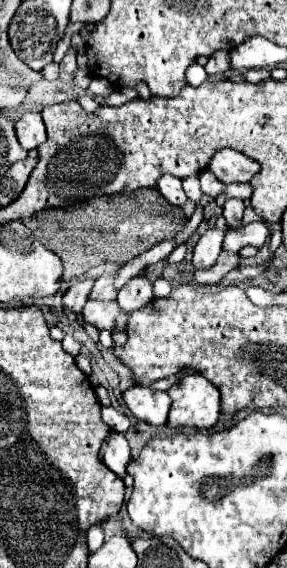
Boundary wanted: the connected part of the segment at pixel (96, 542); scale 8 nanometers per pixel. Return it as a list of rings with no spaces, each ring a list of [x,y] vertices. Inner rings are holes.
[[[99,522],[99,524],[95,524],[95,526],[91,526],[91,528],[89,528],[89,550],[91,550],[91,552],[99,550],[99,548],[103,546],[103,542],[105,542],[103,524]]]

